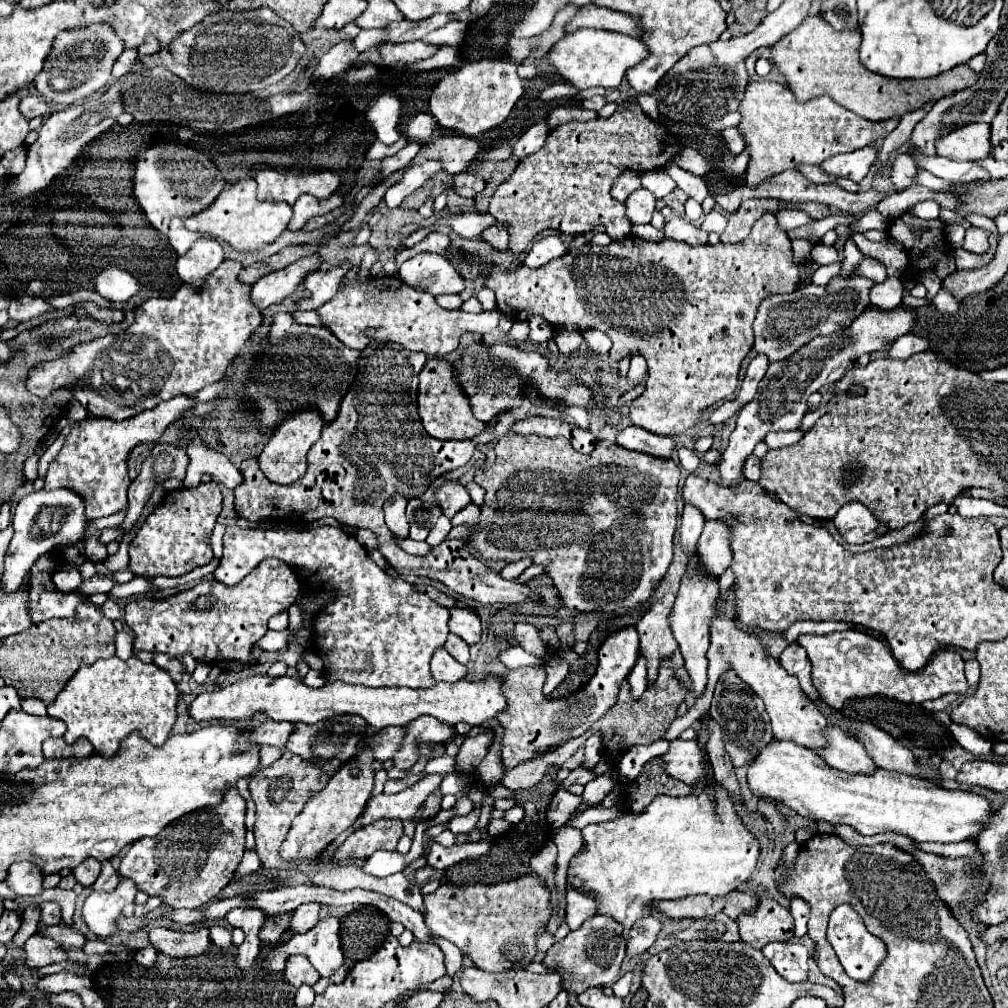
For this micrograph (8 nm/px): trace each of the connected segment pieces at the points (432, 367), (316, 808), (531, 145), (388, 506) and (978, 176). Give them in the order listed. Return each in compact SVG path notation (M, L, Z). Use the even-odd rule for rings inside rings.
M430 358L424 370L420 372L418 410L420 410L424 430L438 440L468 440L486 428L486 424L482 424L480 420L474 420L466 394L462 392L462 388L458 388L454 380L450 362L442 358Z
M362 750L362 756L356 758L362 774L358 778L354 778L350 774L350 768L348 766L342 766L328 782L328 786L318 794L314 796L306 808L298 814L298 818L292 822L290 830L288 830L288 836L286 840L282 842L280 846L280 856L282 860L286 862L292 862L292 860L312 860L316 856L320 856L328 844L332 844L346 828L350 828L358 816L362 814L370 794L372 794L372 784L374 784L374 770L370 768L372 760L370 760L370 752Z
M534 124L534 126L530 126L530 128L524 132L524 136L516 142L512 154L514 154L518 160L522 160L522 158L526 158L528 154L538 152L538 150L542 148L546 136L548 136L548 126L546 126L546 124Z
M394 496L392 500L388 500L384 504L386 524L388 524L390 532L400 540L408 538L408 520L404 516L404 510L406 510L406 498L404 496Z
M912 154L912 158L916 160L918 168L928 170L934 176L944 178L944 180L970 182L970 180L988 180L990 178L990 174L976 162L954 162L954 160L946 160L942 156L930 156L930 160L926 160L924 156L918 156L918 154Z

